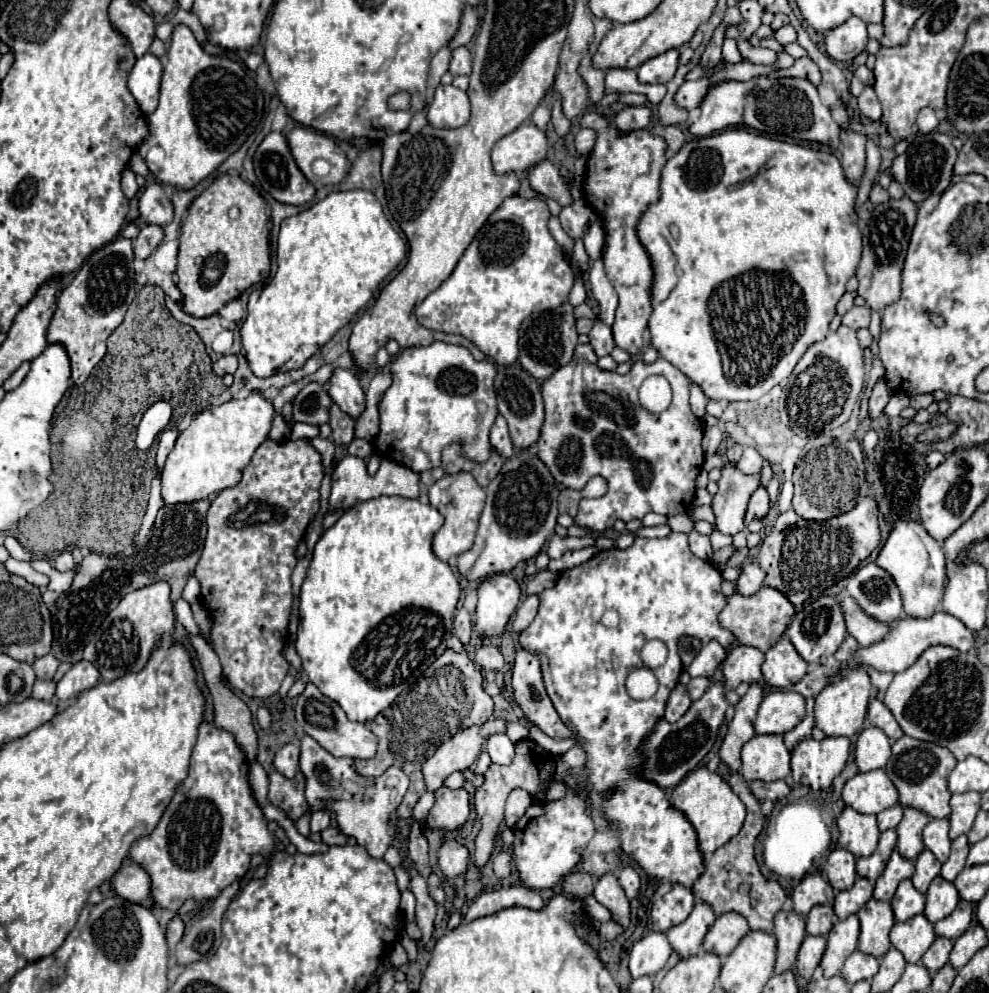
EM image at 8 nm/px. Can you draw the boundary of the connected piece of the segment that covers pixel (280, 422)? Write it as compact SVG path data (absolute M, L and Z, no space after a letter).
M278 413L274 417L274 423L272 423L272 431L270 431L270 439L276 441L276 443L282 443L286 441L286 437L290 437L290 425L282 419L282 415Z

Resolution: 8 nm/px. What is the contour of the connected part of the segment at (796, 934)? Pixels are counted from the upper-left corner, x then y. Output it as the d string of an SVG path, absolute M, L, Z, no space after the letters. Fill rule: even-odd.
M778 911L774 923L776 923L774 937L778 941L778 959L776 959L774 973L780 975L796 965L796 955L802 945L802 939L806 937L806 929L804 929L804 917L796 915L794 911L788 913Z

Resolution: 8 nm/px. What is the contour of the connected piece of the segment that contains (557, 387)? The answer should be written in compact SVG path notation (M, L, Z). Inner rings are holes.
M578 345L574 351L574 361L558 369L550 379L542 383L542 399L544 399L544 425L538 439L538 457L546 463L552 477L570 489L584 489L584 485L600 475L608 481L606 495L598 499L580 499L576 525L602 533L614 525L616 519L632 521L642 519L646 513L660 513L666 517L686 513L694 501L696 491L696 477L704 463L704 449L702 449L702 421L692 413L688 403L690 393L690 379L680 371L674 369L668 361L658 359L652 365L644 361L636 361L626 375L618 375L616 371L602 371L596 367L596 353L590 345ZM650 375L662 375L668 379L672 387L672 403L660 415L654 415L640 407L638 403L638 389L642 381Z

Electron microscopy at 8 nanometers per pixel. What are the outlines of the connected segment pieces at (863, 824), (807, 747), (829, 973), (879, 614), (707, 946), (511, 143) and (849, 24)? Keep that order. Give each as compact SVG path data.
M844 807L838 817L838 829L838 845L842 849L850 851L854 857L868 857L874 853L880 837L876 815L862 815L852 807Z
M824 737L822 741L804 739L792 751L792 777L812 791L828 789L840 775L850 755L850 739Z
M850 915L848 919L838 921L832 927L832 931L828 933L826 951L824 951L822 963L820 963L826 977L834 977L842 971L842 965L848 959L848 955L852 951L856 951L858 933L860 933L860 923L858 923L856 915Z
M876 563L862 565L854 571L848 577L846 589L858 607L880 623L894 623L904 615L900 591L894 579Z
M724 913L716 919L710 931L704 937L702 949L708 953L716 953L718 957L726 957L734 951L740 939L750 931L748 921L738 913Z
M526 121L516 131L504 135L492 149L492 163L496 173L524 171L544 161L548 151L548 137L534 123Z
M850 17L846 23L826 33L826 51L836 61L850 61L866 49L868 31L860 17Z

